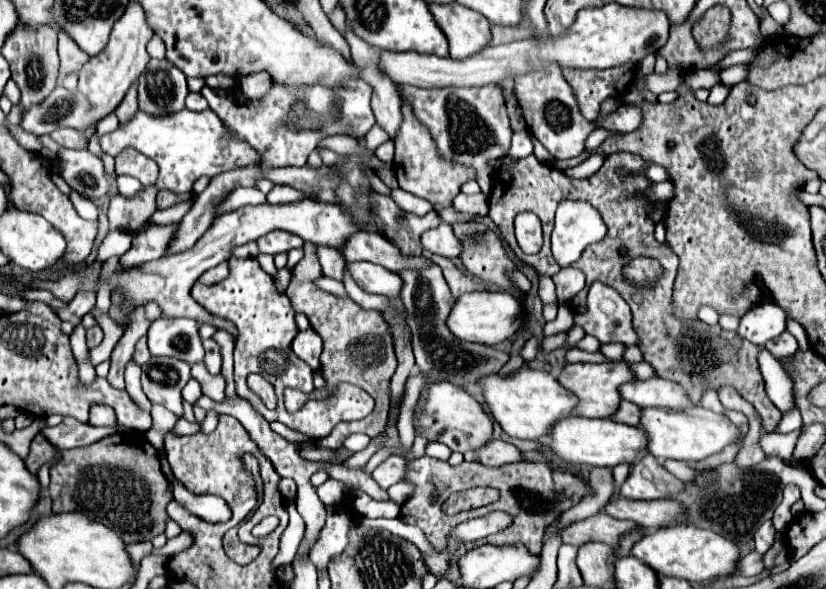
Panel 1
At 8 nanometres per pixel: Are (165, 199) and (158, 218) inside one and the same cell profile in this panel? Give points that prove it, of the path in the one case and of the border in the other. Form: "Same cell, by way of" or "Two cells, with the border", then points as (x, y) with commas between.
Two cells, with the border (158, 210), (167, 209), (167, 207), (171, 207), (171, 205), (176, 205), (181, 201), (186, 201), (187, 199), (191, 198), (191, 194)

